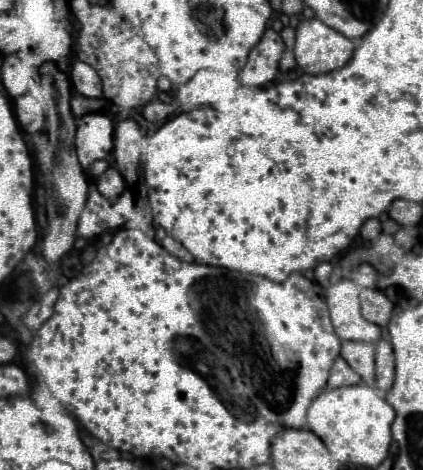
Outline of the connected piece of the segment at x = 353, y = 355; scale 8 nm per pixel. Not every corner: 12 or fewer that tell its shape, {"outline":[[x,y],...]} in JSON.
{"outline":[[342,343],[342,357],[374,383],[374,345]]}

